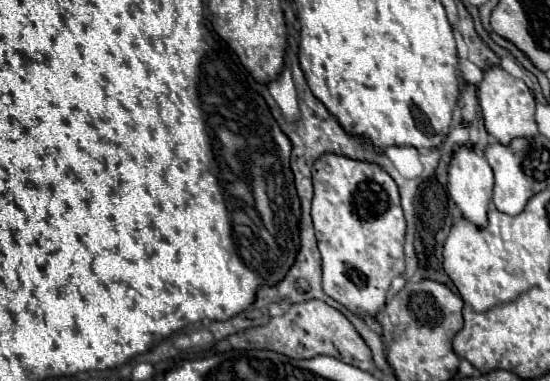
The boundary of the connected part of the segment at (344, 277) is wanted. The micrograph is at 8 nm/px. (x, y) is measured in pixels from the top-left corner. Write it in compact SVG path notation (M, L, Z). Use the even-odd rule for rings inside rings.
M325 154L313 168L313 224L323 258L323 290L349 312L375 318L385 306L391 280L405 272L405 216L393 178L377 164Z

